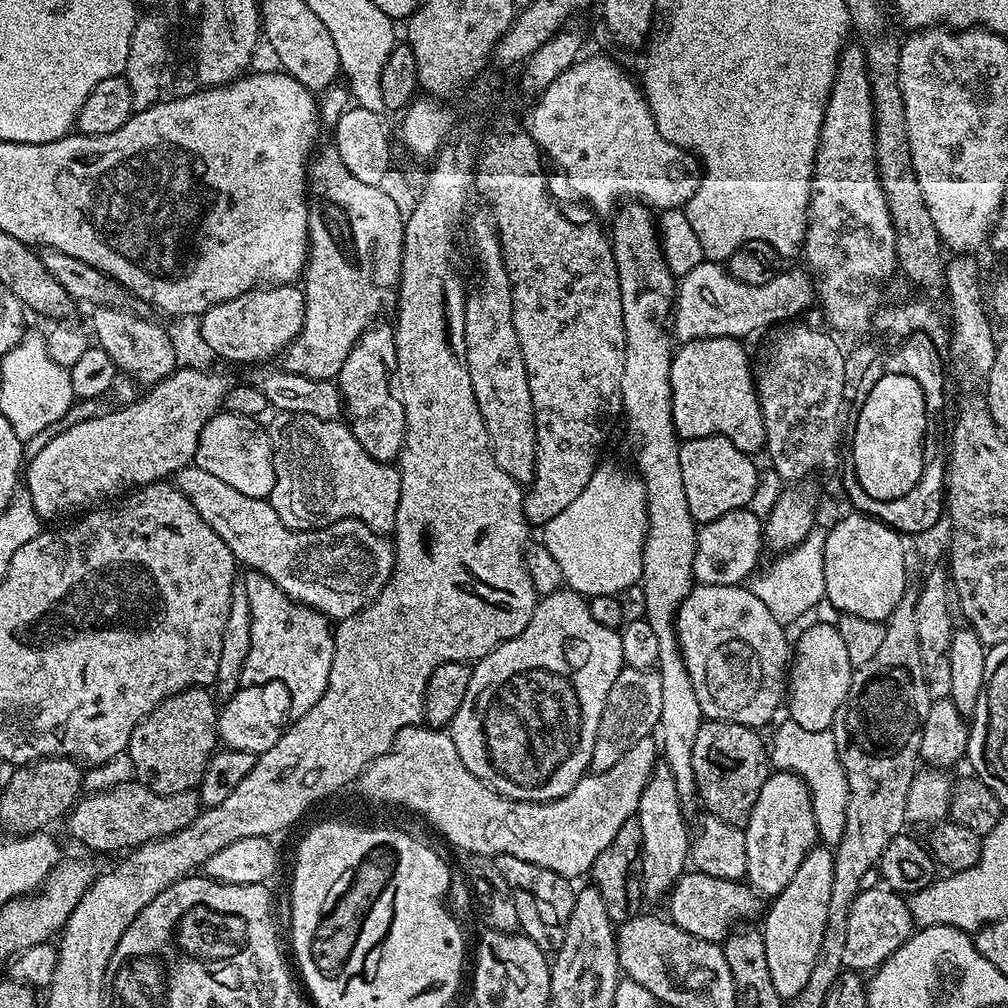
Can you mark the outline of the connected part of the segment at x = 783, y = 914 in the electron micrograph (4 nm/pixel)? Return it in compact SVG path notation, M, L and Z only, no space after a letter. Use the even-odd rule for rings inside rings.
M815 846L806 853L805 860L798 866L798 870L795 870L790 884L776 895L763 913L762 931L766 942L766 963L770 965L770 978L774 982L774 990L778 990L780 999L785 1002L802 994L802 986L806 986L810 970L814 970L814 961L818 959L818 946L822 946L822 934L826 930L826 913L830 910L830 889L833 883L833 849L828 846Z

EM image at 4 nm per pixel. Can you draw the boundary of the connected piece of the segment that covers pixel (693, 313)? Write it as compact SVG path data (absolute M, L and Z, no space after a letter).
M704 259L694 266L694 270L679 277L674 311L670 317L675 339L685 342L727 336L745 338L775 320L791 321L803 317L800 315L814 304L814 280L803 267L800 268L793 272L782 270L770 282L750 286L746 282L738 282L738 278L730 275L723 263Z

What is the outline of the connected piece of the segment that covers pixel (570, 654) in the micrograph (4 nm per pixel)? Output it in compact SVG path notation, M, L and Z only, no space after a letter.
M561 590L543 597L537 603L526 630L522 630L520 636L502 642L490 654L475 661L470 686L466 686L466 698L462 698L462 706L458 706L458 714L454 714L450 725L452 741L462 762L466 762L466 770L470 770L470 774L474 774L501 796L508 796L512 800L539 802L557 800L570 794L570 790L574 790L574 786L578 786L578 782L592 767L594 742L598 735L598 722L602 722L602 709L606 707L606 694L610 694L610 686L614 686L614 678L618 678L621 667L619 635L614 634L611 628L604 628L593 618L585 597L581 596L579 592L571 590Z

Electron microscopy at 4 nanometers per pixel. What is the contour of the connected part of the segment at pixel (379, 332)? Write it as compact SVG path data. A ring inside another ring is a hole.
M384 322L367 328L350 350L338 377L342 408L348 417L346 423L352 429L358 446L370 454L370 458L392 462L399 457L406 438L406 410L394 391L390 370L396 366L396 333Z

